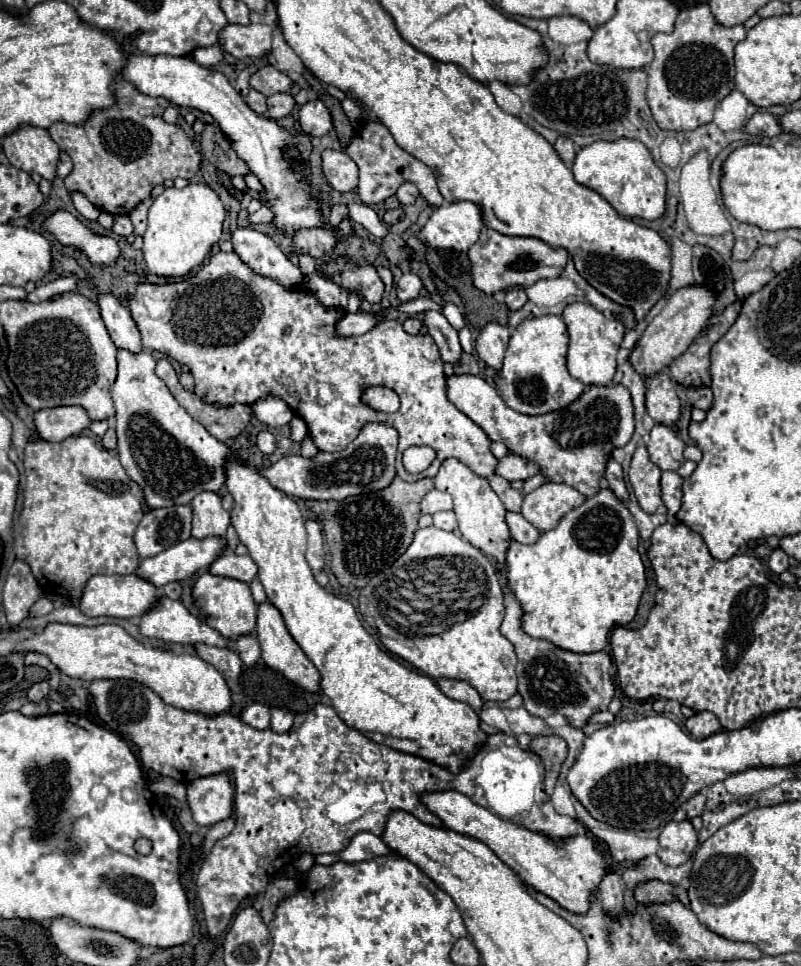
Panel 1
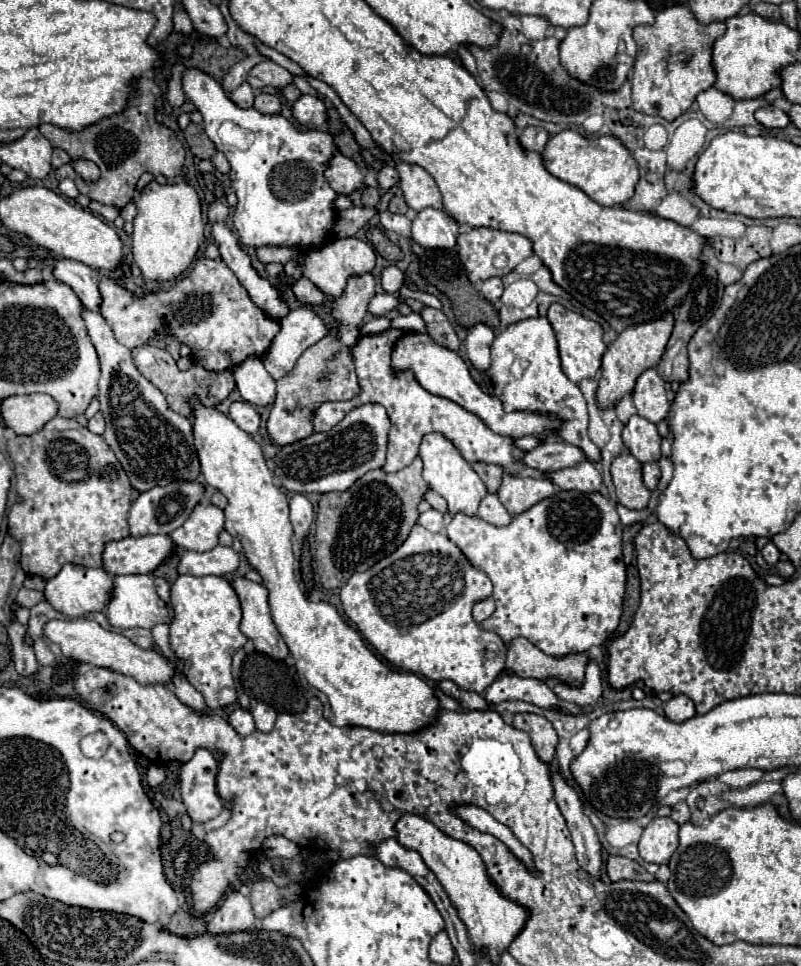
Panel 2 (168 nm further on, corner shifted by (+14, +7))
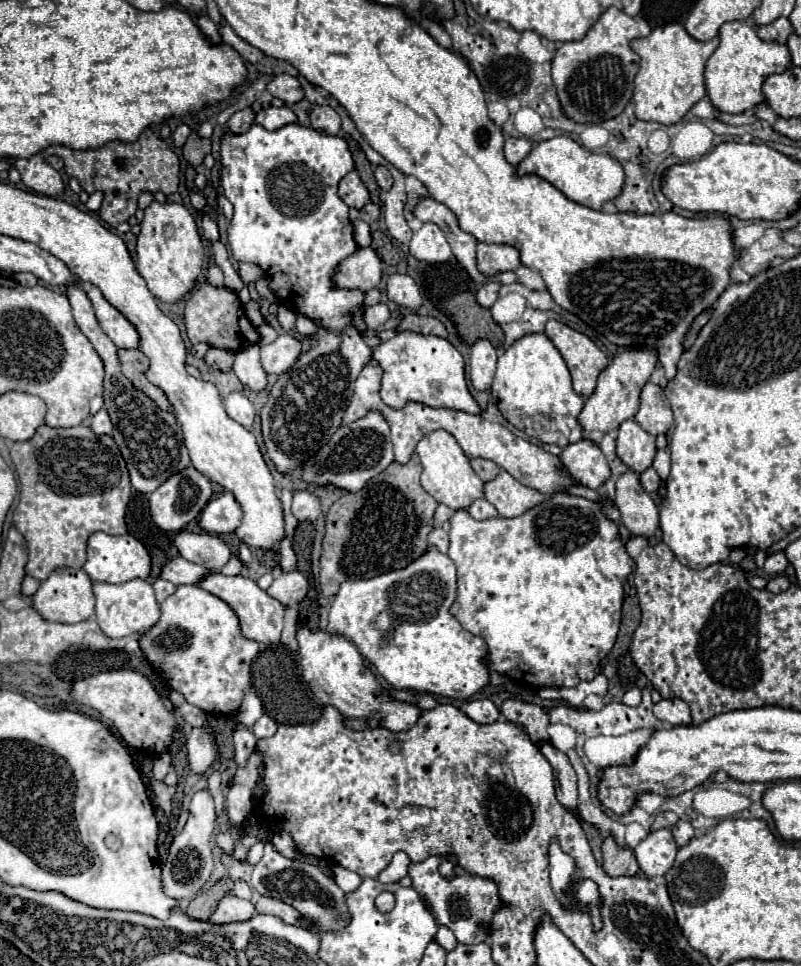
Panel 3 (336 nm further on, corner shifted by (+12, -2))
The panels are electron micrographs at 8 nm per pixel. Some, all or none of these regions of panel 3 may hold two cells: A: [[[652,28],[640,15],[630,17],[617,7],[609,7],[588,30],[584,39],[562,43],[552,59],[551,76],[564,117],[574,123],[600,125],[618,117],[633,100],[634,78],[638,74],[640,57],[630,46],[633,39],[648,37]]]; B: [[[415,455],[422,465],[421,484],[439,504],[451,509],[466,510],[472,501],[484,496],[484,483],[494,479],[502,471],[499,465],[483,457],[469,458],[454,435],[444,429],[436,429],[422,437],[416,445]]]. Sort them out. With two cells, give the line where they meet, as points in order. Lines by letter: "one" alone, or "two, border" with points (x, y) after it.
A: one
B: two, border (470, 458), (469, 462), (473, 470), (484, 482)

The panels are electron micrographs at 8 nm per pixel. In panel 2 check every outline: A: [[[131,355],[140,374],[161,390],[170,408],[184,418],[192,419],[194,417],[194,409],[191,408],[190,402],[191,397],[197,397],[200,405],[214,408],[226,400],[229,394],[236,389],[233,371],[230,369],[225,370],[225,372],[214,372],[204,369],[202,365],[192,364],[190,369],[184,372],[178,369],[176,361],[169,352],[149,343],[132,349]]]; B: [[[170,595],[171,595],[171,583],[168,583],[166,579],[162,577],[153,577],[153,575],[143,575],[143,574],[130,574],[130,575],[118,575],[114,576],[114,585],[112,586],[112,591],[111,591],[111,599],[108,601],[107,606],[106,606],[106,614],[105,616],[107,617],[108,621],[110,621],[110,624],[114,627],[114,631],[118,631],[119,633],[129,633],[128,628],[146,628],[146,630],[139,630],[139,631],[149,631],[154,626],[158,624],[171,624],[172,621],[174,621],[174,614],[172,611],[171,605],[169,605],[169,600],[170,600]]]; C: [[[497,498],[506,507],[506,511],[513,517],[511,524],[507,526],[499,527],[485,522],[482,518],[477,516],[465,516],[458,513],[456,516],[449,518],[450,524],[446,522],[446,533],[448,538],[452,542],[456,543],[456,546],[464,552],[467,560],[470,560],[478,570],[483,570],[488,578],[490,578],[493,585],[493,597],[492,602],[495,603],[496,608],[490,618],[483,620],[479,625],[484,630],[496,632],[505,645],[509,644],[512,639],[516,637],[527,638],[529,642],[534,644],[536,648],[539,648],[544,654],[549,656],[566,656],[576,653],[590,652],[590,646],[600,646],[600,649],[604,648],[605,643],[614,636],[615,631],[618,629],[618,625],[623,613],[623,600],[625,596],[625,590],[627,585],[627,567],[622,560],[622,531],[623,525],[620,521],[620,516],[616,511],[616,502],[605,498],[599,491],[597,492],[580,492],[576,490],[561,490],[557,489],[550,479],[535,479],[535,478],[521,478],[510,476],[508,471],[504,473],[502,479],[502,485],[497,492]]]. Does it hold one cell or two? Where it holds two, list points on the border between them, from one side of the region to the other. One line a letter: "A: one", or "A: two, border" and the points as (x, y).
A: one
B: two, border (154, 578), (156, 592), (168, 603)
C: two, border (557, 490), (549, 497), (539, 500), (524, 511), (512, 516)

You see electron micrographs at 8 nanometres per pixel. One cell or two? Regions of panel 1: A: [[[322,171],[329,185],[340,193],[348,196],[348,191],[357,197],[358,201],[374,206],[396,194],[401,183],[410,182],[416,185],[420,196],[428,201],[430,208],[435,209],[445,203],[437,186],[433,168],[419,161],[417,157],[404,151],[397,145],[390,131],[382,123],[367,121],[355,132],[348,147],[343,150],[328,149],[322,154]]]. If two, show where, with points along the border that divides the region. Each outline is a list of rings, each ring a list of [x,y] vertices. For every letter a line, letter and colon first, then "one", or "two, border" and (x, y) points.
A: two, border (343, 149), (358, 169), (358, 184), (355, 187), (354, 193)

